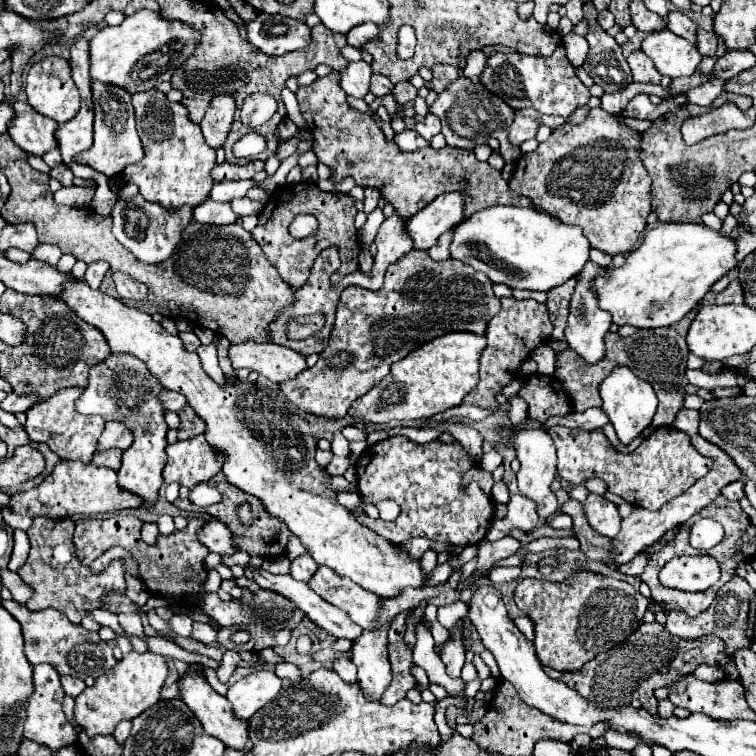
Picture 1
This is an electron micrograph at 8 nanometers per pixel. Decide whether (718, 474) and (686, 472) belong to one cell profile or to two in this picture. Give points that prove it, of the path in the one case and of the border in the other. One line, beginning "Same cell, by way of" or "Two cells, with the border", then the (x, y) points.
Two cells, with the border (675, 498), (688, 491), (689, 487), (692, 487), (697, 479), (704, 477), (712, 467), (712, 458), (701, 455), (693, 445)

